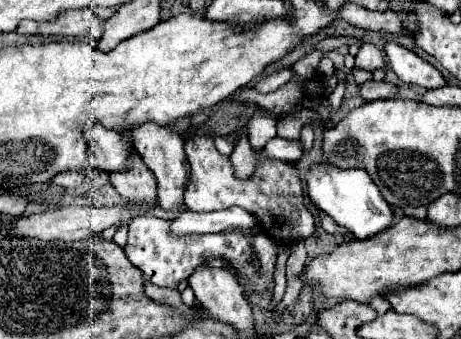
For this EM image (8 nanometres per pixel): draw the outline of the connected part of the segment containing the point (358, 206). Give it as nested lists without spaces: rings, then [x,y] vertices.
[[[316,163],[306,173],[306,187],[312,203],[358,239],[378,235],[392,223],[392,209],[364,169],[338,169],[330,163]]]

